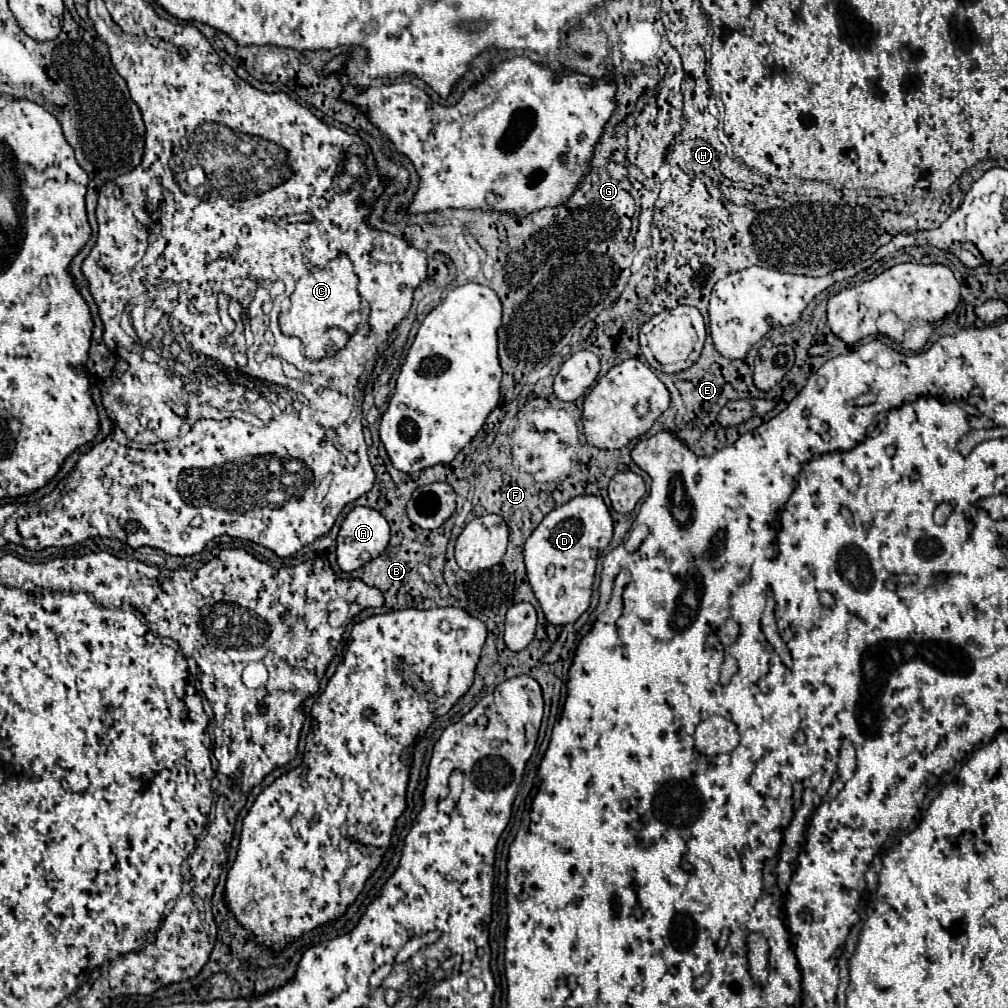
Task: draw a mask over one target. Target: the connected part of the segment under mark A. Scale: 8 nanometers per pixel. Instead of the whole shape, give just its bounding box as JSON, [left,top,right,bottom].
[337,507,389,573]

